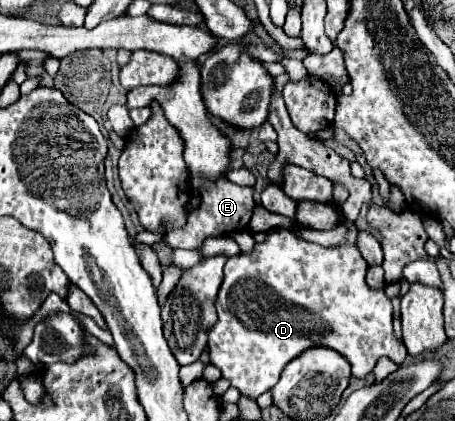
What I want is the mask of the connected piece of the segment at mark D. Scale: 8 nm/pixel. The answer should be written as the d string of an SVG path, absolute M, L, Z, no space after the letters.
M280 230L266 242L256 244L250 254L228 258L224 282L216 300L218 322L208 332L210 364L220 368L222 376L248 398L258 398L260 394L272 390L284 366L310 346L328 346L338 350L350 362L356 378L366 378L380 356L388 356L402 364L406 358L406 348L396 342L392 332L390 298L382 290L368 288L364 280L366 268L368 264L356 246L328 250L300 240L288 230Z

